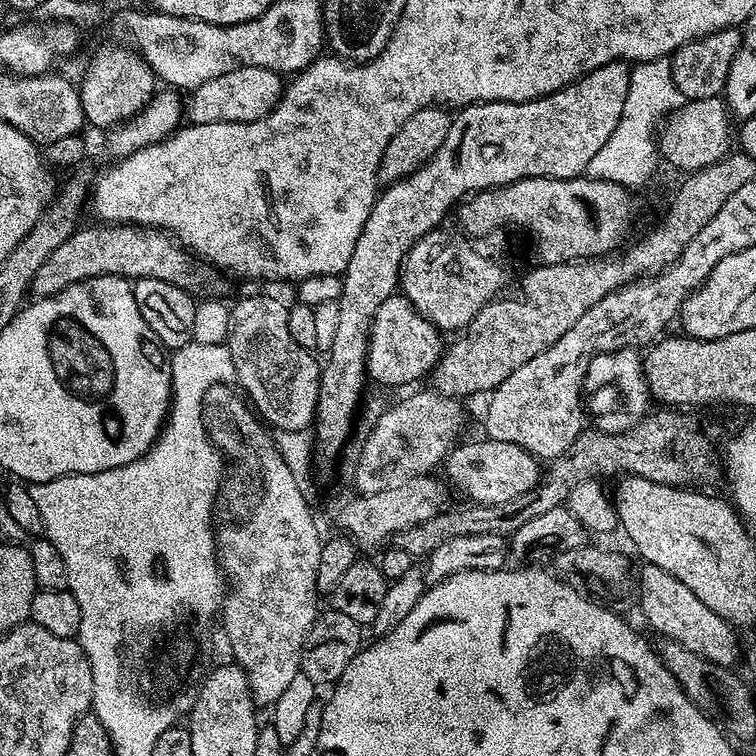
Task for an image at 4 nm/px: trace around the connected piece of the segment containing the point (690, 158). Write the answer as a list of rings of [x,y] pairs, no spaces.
[[[720,96],[689,100],[680,105],[663,121],[658,132],[658,152],[676,168],[686,168],[692,172],[718,163],[730,152],[728,139],[733,139],[734,128],[728,125],[730,113],[728,105]]]

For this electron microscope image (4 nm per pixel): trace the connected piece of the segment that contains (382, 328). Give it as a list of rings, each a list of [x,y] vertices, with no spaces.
[[[394,294],[378,306],[378,314],[374,314],[372,329],[368,332],[368,380],[377,380],[380,384],[389,384],[396,388],[399,384],[412,384],[415,380],[422,381],[432,372],[440,360],[442,343],[440,344],[441,329],[435,328],[421,312],[402,294]]]

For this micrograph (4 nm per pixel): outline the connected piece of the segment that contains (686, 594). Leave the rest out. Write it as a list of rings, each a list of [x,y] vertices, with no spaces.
[[[645,563],[642,567],[641,572],[640,569],[638,572],[638,598],[640,594],[640,608],[647,622],[662,634],[661,637],[678,642],[703,660],[713,665],[733,667],[735,660],[742,656],[740,640],[734,634],[733,625],[714,614],[682,582],[667,574],[661,567],[650,563]]]

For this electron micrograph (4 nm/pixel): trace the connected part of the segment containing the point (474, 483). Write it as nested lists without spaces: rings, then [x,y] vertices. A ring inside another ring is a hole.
[[[489,438],[472,440],[469,444],[457,443],[442,464],[447,483],[452,484],[473,504],[501,504],[510,502],[539,484],[542,479],[542,464],[526,449],[510,442]]]

